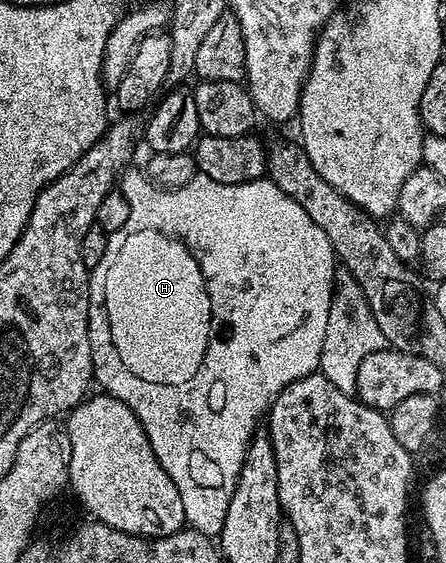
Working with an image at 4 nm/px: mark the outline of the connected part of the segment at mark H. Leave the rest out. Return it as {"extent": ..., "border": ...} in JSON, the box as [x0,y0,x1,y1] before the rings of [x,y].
{"extent":[91,175,337,539],"border":[[[197,175],[189,183],[185,183],[185,187],[159,191],[156,194],[144,209],[132,208],[129,219],[125,219],[125,227],[119,229],[117,235],[123,240],[123,249],[119,249],[119,257],[115,257],[115,263],[111,263],[107,285],[91,285],[92,306],[98,310],[108,305],[105,321],[111,328],[111,333],[92,332],[91,364],[96,370],[128,368],[139,380],[145,381],[143,389],[151,398],[136,403],[135,414],[143,424],[156,459],[165,467],[169,479],[173,479],[181,494],[181,507],[187,516],[186,524],[198,533],[215,539],[223,532],[227,508],[235,494],[235,486],[239,484],[239,472],[243,470],[243,458],[247,456],[247,447],[256,432],[255,420],[259,417],[259,409],[270,410],[272,401],[280,391],[319,369],[331,301],[337,286],[337,254],[325,231],[321,231],[321,227],[317,227],[317,223],[309,219],[301,203],[281,191],[281,187],[277,187],[270,179],[226,185]]]}

